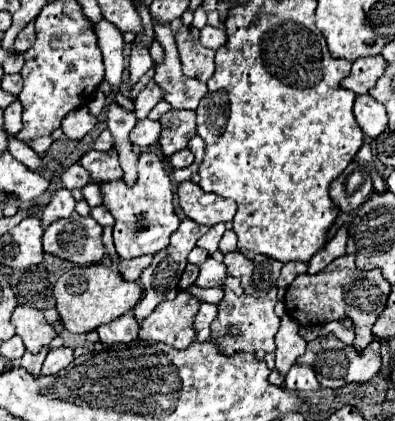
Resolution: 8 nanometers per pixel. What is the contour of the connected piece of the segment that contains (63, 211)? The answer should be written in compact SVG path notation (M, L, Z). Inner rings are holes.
M66 188L54 190L50 202L42 210L42 226L48 226L48 224L52 224L52 220L58 220L58 218L68 218L74 210L74 204L76 204L76 200L72 198L70 190L66 190Z

